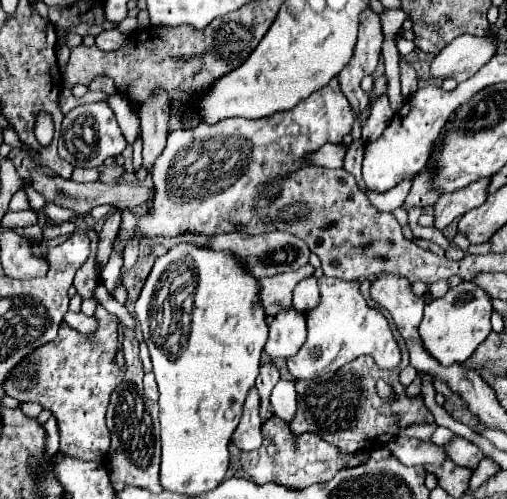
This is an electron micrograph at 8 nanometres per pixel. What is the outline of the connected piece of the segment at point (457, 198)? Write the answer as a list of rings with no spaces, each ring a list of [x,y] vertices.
[[[483,177],[483,181],[473,181],[453,193],[443,193],[435,205],[435,227],[445,229],[453,219],[483,205],[489,197],[489,183],[489,177]]]

